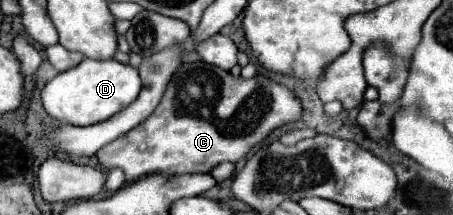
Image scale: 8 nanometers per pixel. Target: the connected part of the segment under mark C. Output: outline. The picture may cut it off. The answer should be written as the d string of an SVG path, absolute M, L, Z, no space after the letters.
M202 60L186 62L174 72L158 108L96 156L106 170L120 168L128 182L148 174L210 174L222 162L238 162L276 128L292 124L300 116L300 98L266 76L256 74L244 80Z

